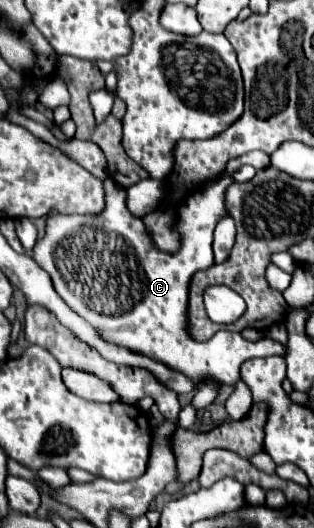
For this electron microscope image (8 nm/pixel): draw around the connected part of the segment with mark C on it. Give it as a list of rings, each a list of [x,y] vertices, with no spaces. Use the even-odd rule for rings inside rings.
[[[249,151],[233,161],[227,163],[227,169],[223,175],[209,187],[199,189],[181,205],[177,229],[181,233],[183,245],[177,253],[161,253],[153,247],[151,239],[145,233],[145,227],[141,225],[141,219],[135,217],[127,209],[127,191],[111,181],[109,177],[103,181],[105,189],[105,207],[99,215],[93,217],[81,217],[81,215],[51,215],[47,219],[45,237],[41,237],[33,249],[33,259],[41,269],[45,269],[53,281],[53,287],[57,289],[57,295],[69,305],[71,311],[75,311],[79,317],[83,317],[101,339],[107,343],[125,347],[133,353],[145,355],[153,361],[159,361],[167,365],[173,371],[183,373],[189,377],[195,385],[203,381],[213,381],[221,385],[235,385],[239,381],[239,367],[243,361],[253,357],[271,357],[271,355],[283,355],[285,347],[273,339],[259,339],[259,341],[247,341],[239,333],[233,331],[219,331],[213,335],[211,341],[197,341],[189,333],[189,283],[191,277],[197,271],[209,269],[213,261],[213,231],[215,225],[221,221],[221,217],[227,215],[225,211],[225,191],[233,183],[233,173],[239,171],[243,165],[251,165],[255,169],[269,167],[269,155],[261,151]]]

